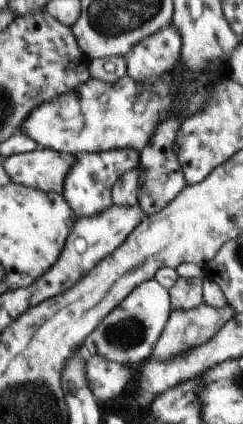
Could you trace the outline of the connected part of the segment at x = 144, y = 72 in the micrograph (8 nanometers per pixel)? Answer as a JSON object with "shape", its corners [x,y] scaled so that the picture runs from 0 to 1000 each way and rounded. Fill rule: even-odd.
{"shape":[[[708,52],[700,66],[667,66],[605,85],[580,99],[551,106],[535,123],[519,130],[523,172],[543,189],[584,193],[584,198],[617,198],[626,189],[658,184],[679,170],[700,170],[737,146],[749,108],[749,85],[741,68]]]}

